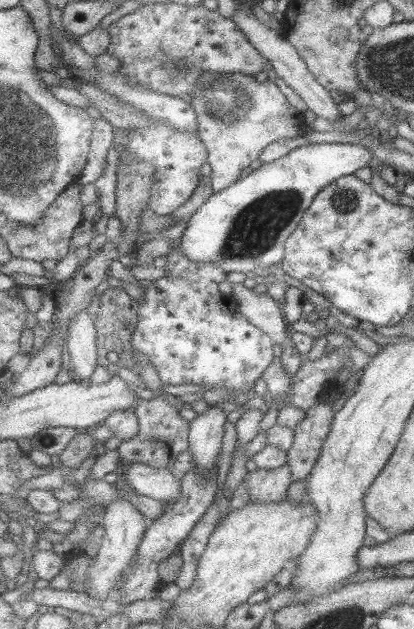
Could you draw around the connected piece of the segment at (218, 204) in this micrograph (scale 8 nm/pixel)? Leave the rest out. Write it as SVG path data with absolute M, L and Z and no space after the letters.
M311 144L295 148L285 156L262 163L233 185L212 194L187 220L187 228L176 242L182 253L193 262L214 262L223 272L255 273L258 268L273 268L282 260L287 237L301 220L312 198L336 178L353 175L371 160L372 152L361 144Z

